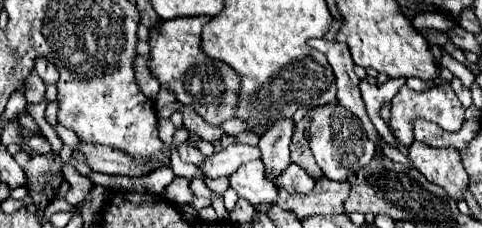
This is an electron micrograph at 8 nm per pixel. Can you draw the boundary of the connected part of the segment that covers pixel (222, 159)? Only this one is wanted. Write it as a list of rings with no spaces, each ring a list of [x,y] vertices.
[[[231,144],[223,148],[221,152],[215,152],[213,156],[205,158],[203,162],[203,172],[205,176],[217,178],[217,176],[231,176],[239,166],[259,160],[259,148],[257,146],[247,146],[247,144]]]

